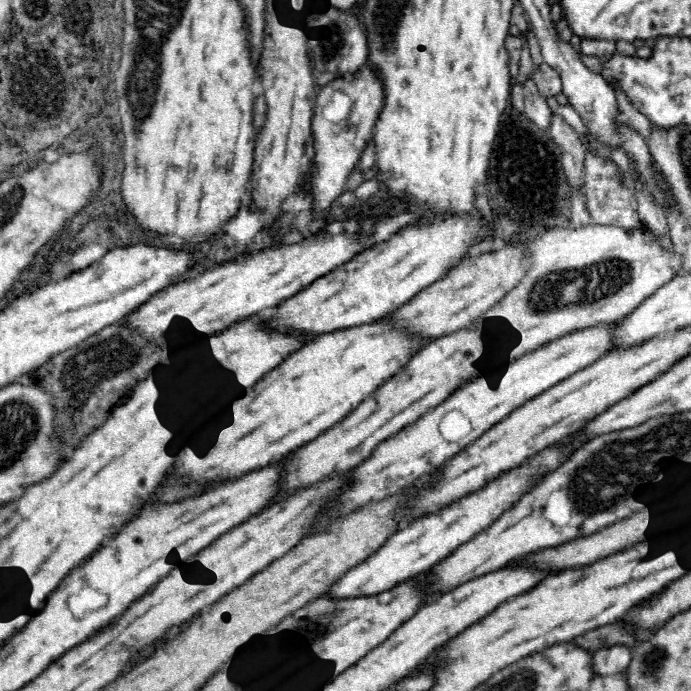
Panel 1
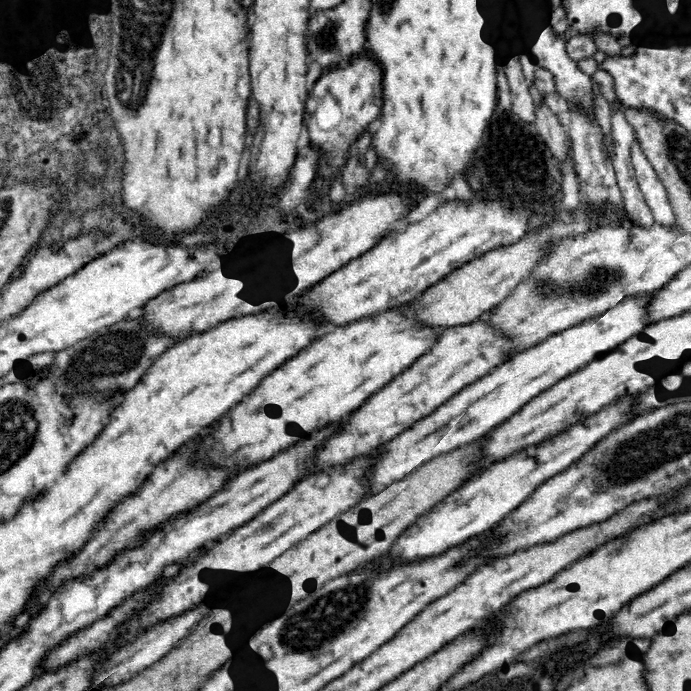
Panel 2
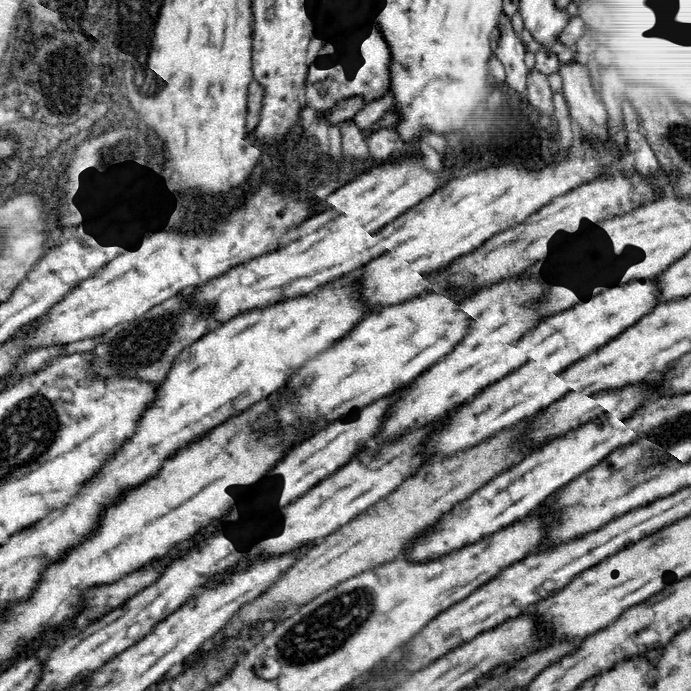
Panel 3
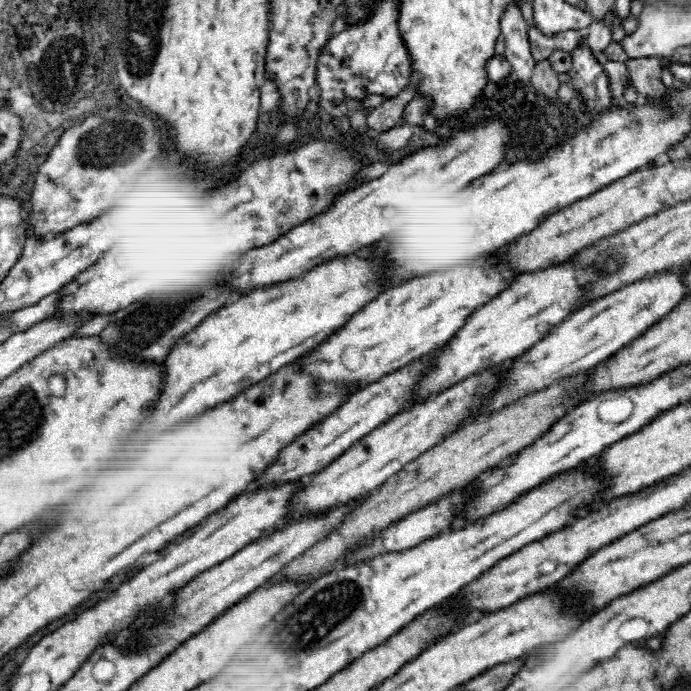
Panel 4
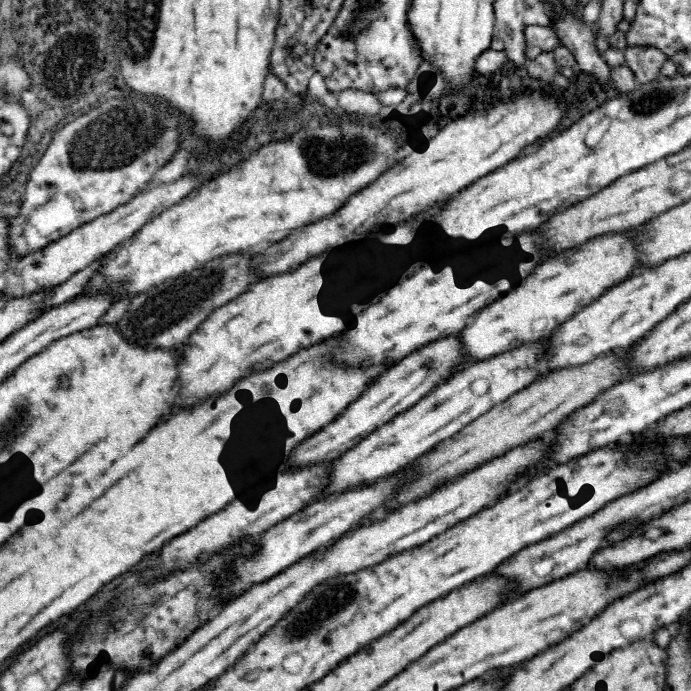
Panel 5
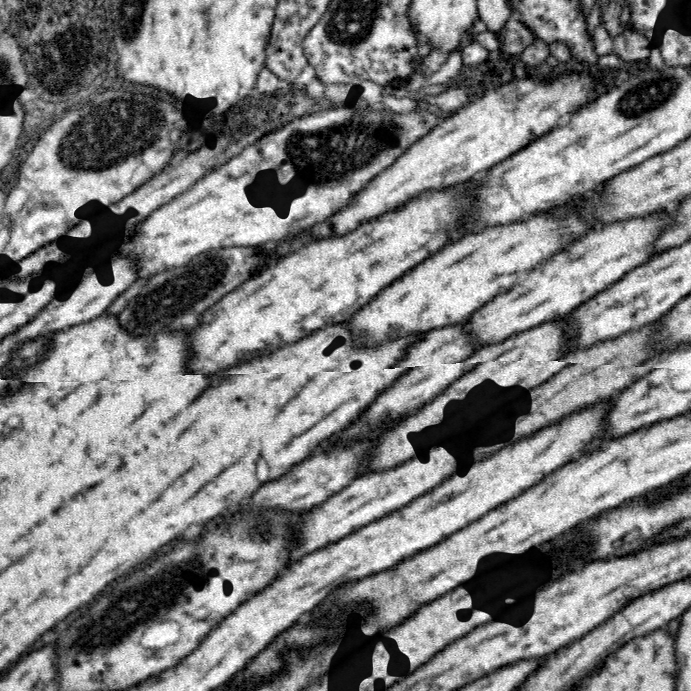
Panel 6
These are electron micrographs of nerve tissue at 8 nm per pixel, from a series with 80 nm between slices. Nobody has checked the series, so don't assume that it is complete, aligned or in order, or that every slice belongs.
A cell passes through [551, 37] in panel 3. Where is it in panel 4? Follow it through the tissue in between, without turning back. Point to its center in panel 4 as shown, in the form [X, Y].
[551, 15]

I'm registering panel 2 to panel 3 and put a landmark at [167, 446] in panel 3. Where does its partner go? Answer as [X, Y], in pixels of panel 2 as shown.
[148, 446]

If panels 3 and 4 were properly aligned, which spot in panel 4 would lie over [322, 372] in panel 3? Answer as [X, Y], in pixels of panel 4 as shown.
[312, 365]

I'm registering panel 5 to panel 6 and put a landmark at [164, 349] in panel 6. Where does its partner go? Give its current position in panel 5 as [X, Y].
[174, 349]

